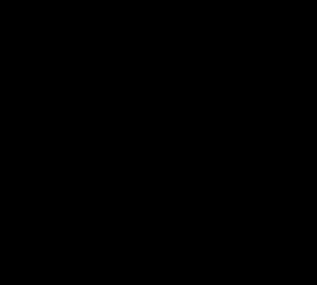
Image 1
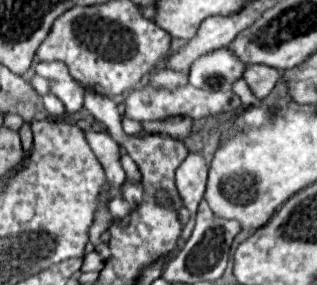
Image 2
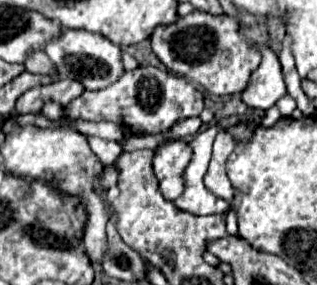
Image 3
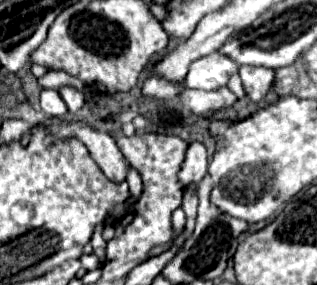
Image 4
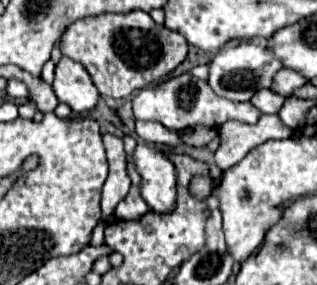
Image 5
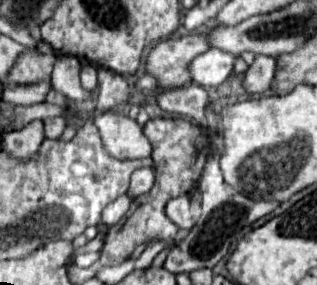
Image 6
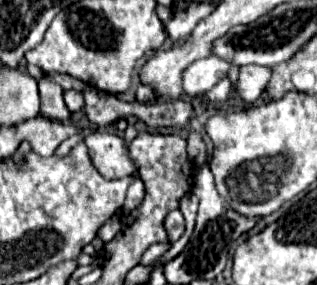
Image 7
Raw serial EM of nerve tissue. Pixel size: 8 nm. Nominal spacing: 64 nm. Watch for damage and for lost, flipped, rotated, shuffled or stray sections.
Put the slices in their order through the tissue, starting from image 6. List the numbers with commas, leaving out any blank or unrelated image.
6, 7, 4, 2, 5, 3

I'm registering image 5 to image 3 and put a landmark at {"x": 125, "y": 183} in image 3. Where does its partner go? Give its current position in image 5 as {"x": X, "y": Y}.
{"x": 207, "y": 191}

